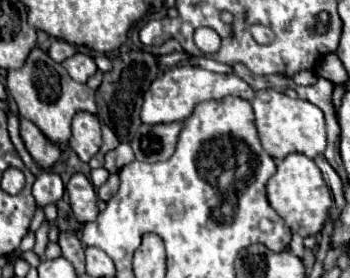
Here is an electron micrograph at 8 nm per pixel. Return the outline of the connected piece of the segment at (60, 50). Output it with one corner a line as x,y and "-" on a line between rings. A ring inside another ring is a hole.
53,41
47,53
49,53
49,57
51,57
53,61
61,63
61,61
69,59
69,57
75,53
75,47
69,45
69,43
65,43
65,41

